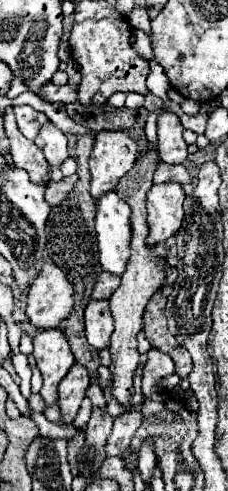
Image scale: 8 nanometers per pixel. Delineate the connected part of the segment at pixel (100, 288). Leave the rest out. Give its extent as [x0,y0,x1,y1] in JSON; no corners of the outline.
[92,271,120,299]

